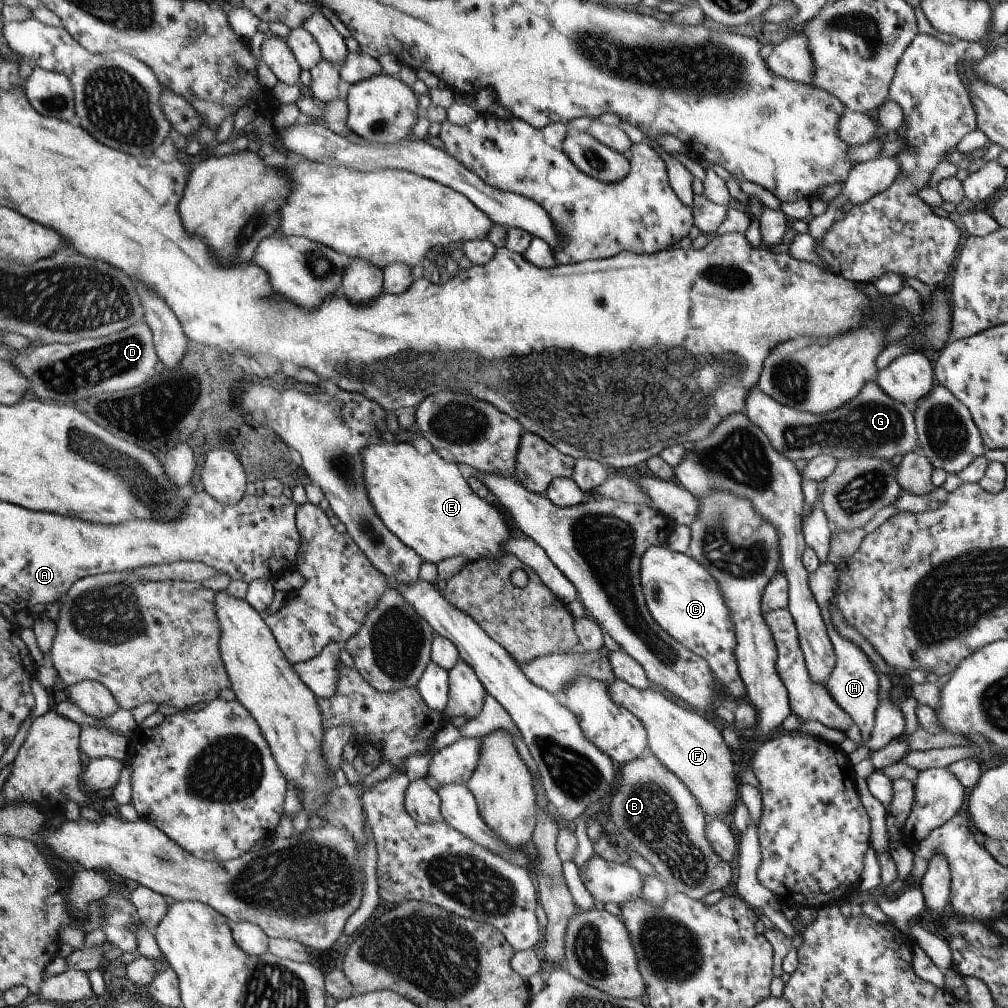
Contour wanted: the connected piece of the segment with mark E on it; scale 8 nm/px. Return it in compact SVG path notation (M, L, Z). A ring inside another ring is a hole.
M380 442L378 445L371 445L363 451L363 461L365 462L365 483L367 484L367 491L369 492L369 496L379 517L385 522L386 526L390 529L390 532L393 532L401 541L409 545L410 548L413 548L414 552L417 552L418 556L421 556L423 561L437 565L446 559L464 557L466 562L472 561L478 563L483 559L495 561L499 557L510 554L510 552L506 552L503 549L510 541L510 528L508 528L504 516L500 514L500 510L498 510L496 506L492 506L492 503L480 498L480 496L470 488L466 476L462 472L462 466L459 466L455 462L444 461L444 459L442 459L435 451L422 455L416 451L416 448L413 445L403 442L398 442L397 444Z

